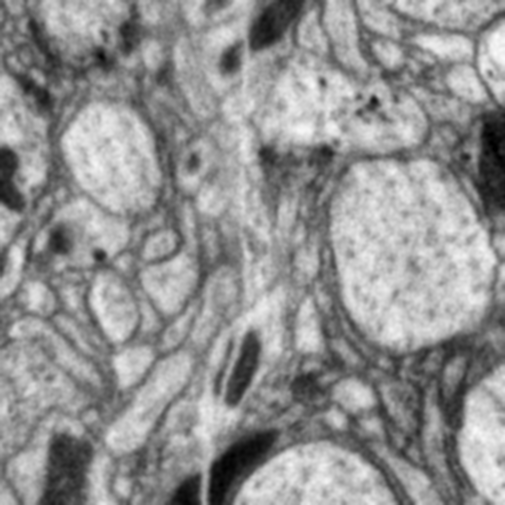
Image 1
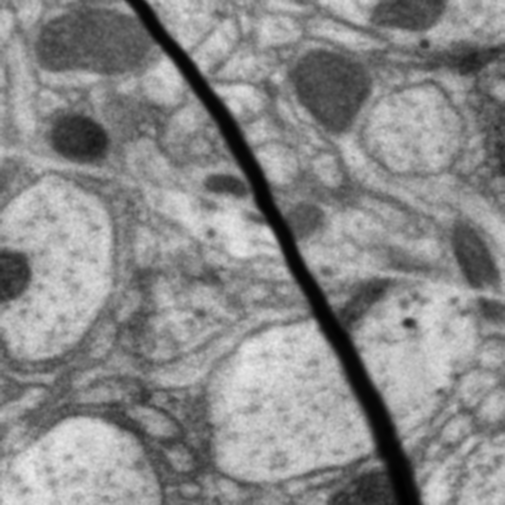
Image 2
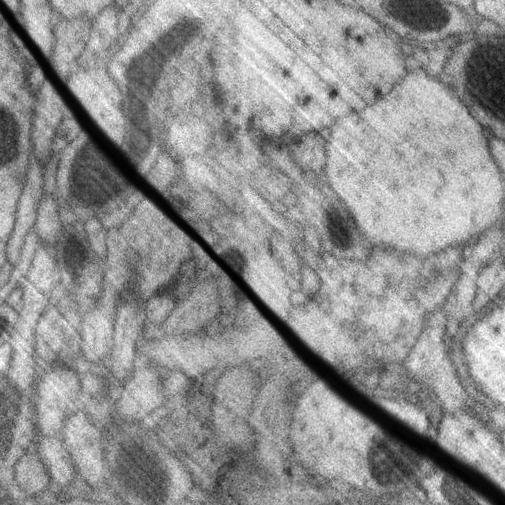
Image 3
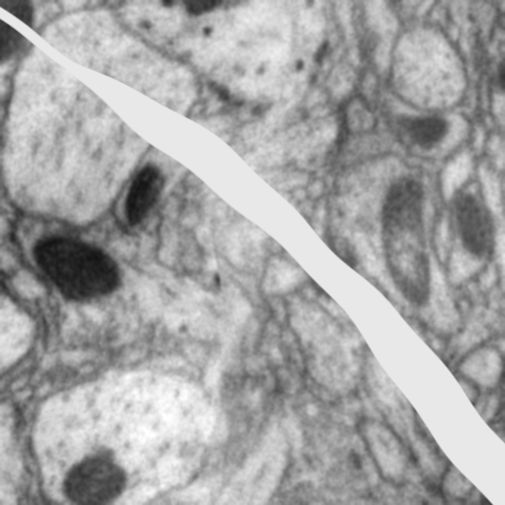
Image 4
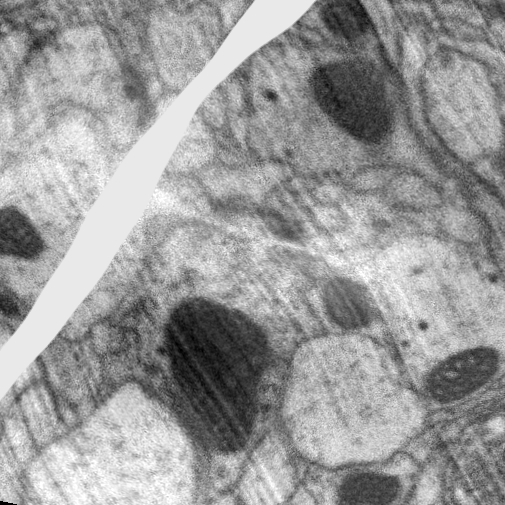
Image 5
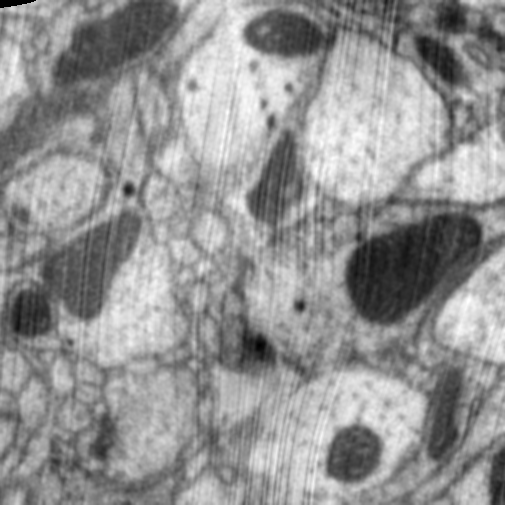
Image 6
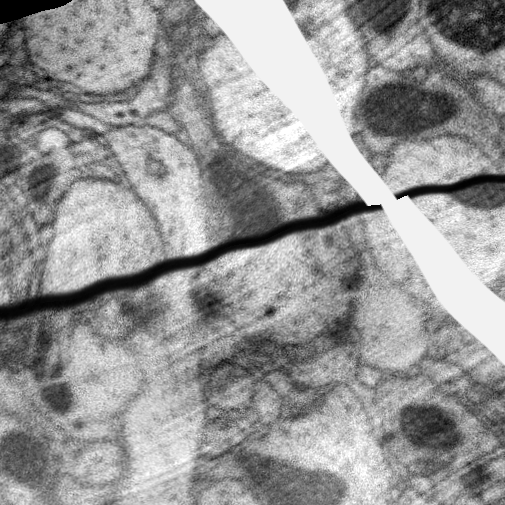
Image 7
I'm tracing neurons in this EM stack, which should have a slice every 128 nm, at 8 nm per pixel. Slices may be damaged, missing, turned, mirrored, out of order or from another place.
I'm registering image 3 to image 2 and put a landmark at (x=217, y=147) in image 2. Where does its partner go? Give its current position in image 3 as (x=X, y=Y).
(x=217, y=317)

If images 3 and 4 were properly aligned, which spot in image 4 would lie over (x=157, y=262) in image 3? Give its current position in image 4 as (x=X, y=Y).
(x=363, y=237)

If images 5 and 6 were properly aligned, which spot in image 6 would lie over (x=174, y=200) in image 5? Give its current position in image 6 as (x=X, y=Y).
(x=271, y=385)

